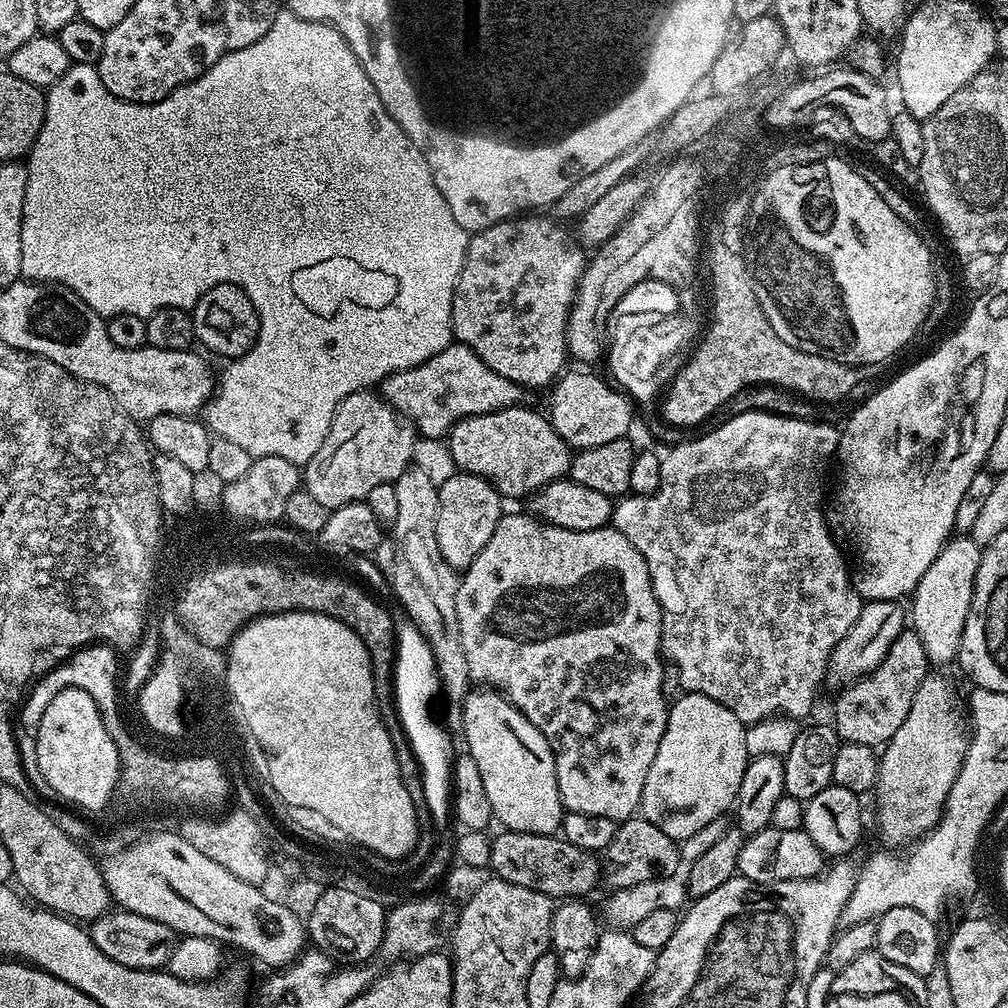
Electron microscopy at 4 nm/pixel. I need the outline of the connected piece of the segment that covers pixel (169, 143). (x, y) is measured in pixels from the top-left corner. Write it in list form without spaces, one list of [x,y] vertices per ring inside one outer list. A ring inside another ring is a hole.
[[[281,10],[274,18],[270,30],[266,30],[266,34],[262,34],[262,38],[258,38],[258,42],[254,42],[242,50],[234,50],[230,54],[226,54],[218,62],[214,62],[214,66],[206,69],[197,80],[191,80],[189,84],[178,86],[166,98],[162,98],[153,104],[135,104],[129,100],[120,100],[114,94],[110,94],[106,90],[106,86],[102,86],[102,78],[97,65],[69,63],[66,74],[62,74],[62,78],[58,78],[58,82],[54,82],[52,87],[47,89],[44,98],[44,111],[40,121],[40,133],[36,135],[36,141],[31,152],[26,157],[26,163],[28,166],[28,181],[24,191],[22,273],[27,279],[33,282],[61,284],[62,287],[68,288],[74,294],[78,294],[78,298],[82,302],[86,302],[86,306],[90,306],[102,318],[117,316],[118,314],[134,314],[135,316],[147,318],[163,308],[190,310],[196,305],[198,298],[202,298],[202,294],[206,294],[206,290],[210,290],[219,284],[238,286],[246,294],[246,298],[250,298],[250,302],[254,302],[254,310],[260,319],[258,338],[250,351],[235,357],[229,363],[232,365],[221,376],[219,373],[218,387],[213,391],[212,399],[208,401],[202,412],[208,431],[212,433],[213,437],[229,440],[237,444],[237,446],[242,446],[242,450],[246,450],[254,458],[273,456],[274,458],[286,458],[286,462],[297,466],[308,464],[310,458],[314,458],[314,454],[318,454],[318,446],[322,446],[322,442],[330,430],[330,422],[344,399],[350,394],[363,392],[379,385],[380,381],[384,380],[392,372],[401,372],[434,358],[434,354],[438,354],[446,345],[453,343],[452,299],[454,298],[454,286],[458,282],[458,274],[462,270],[462,262],[466,258],[466,246],[468,245],[470,233],[462,226],[458,226],[454,214],[450,214],[450,206],[446,206],[446,198],[442,198],[438,186],[434,186],[434,174],[430,174],[430,166],[426,162],[424,155],[420,153],[420,148],[401,130],[398,122],[394,122],[391,114],[384,109],[378,94],[374,90],[374,86],[370,82],[370,78],[366,74],[366,70],[362,70],[354,50],[350,50],[350,46],[342,38],[340,31],[330,24],[313,22],[301,16],[296,16],[293,12]],[[312,60],[320,60],[320,68],[316,68],[316,64],[312,64]]]

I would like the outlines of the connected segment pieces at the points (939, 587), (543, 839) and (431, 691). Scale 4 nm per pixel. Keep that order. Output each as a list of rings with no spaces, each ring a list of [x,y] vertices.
[[[968,534],[949,539],[944,549],[930,562],[930,570],[922,574],[915,592],[910,597],[910,628],[918,634],[933,665],[955,661],[960,651],[962,630],[966,626],[966,614],[976,585],[982,548]]]
[[[500,831],[491,841],[489,867],[499,880],[538,890],[553,900],[582,898],[600,882],[602,868],[599,859],[590,852],[580,850],[557,835],[526,834],[522,831]]]
[[[400,622],[396,626],[396,667],[392,673],[392,684],[394,689],[396,688],[396,712],[395,715],[398,717],[400,725],[404,727],[404,733],[408,736],[408,741],[410,746],[414,750],[414,754],[418,758],[420,763],[420,773],[422,774],[422,782],[424,783],[424,789],[426,790],[426,806],[430,806],[430,815],[432,815],[432,827],[437,833],[444,832],[448,828],[448,820],[450,824],[450,801],[452,799],[452,761],[454,759],[454,751],[452,752],[452,744],[448,739],[450,739],[450,733],[443,723],[440,724],[438,721],[432,717],[432,699],[438,696],[438,677],[436,674],[436,663],[432,657],[432,651],[430,646],[424,641],[424,636],[416,628],[415,624],[411,622]]]

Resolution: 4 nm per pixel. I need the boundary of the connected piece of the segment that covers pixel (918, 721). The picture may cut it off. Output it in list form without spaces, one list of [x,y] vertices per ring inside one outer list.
[[[929,674],[922,682],[922,686],[918,686],[918,694],[914,694],[914,706],[910,706],[910,714],[906,714],[906,722],[902,722],[900,727],[894,734],[894,738],[890,738],[888,743],[883,745],[882,751],[879,753],[878,759],[880,765],[876,771],[876,786],[874,789],[874,797],[876,796],[876,824],[880,827],[880,836],[885,840],[887,847],[896,850],[899,844],[903,846],[911,845],[913,842],[919,841],[920,837],[924,836],[940,821],[940,815],[944,813],[944,807],[948,801],[950,788],[954,786],[954,778],[958,778],[960,767],[964,761],[965,754],[968,753],[968,741],[970,739],[970,716],[966,711],[966,700],[960,697],[960,692],[947,680],[944,676],[936,676]]]

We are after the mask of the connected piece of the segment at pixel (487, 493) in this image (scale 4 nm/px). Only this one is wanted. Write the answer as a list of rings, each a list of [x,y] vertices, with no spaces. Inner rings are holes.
[[[453,471],[453,476],[448,476],[439,481],[438,487],[438,514],[436,515],[436,537],[438,550],[442,550],[442,558],[451,568],[463,570],[468,568],[474,558],[490,542],[490,534],[498,526],[502,509],[502,497],[490,481],[469,472]]]

